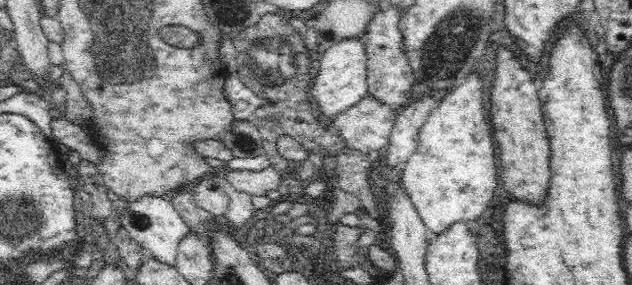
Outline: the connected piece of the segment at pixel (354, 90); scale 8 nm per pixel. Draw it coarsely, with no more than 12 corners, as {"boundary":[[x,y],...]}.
{"boundary":[[360,37],[330,45],[312,95],[332,120],[367,92]]}

